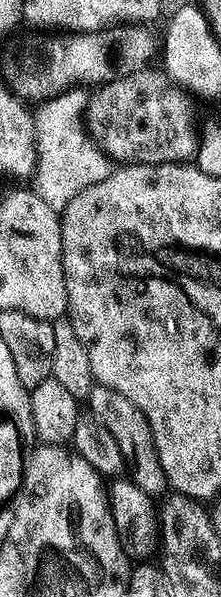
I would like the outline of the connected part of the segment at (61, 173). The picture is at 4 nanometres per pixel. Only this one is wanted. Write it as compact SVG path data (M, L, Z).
M71 103L57 108L55 115L63 122L63 127L40 126L35 133L35 141L39 145L39 166L33 177L33 185L39 196L58 212L62 212L83 189L97 185L97 181L105 181L105 177L109 177L113 170L111 156L91 137L88 128L82 122L79 124L71 119L74 111Z

